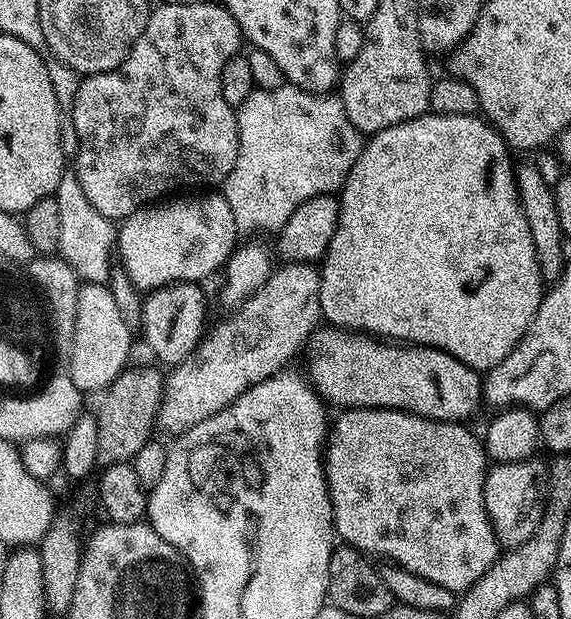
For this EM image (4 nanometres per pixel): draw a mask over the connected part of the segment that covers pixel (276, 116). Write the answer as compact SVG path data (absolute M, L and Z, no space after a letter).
M285 84L282 88L274 88L273 90L255 89L250 92L250 96L246 96L246 100L235 113L236 137L239 138L237 158L234 160L233 170L222 183L222 193L226 204L230 204L230 212L234 212L234 224L237 231L241 235L248 234L244 236L255 235L252 234L255 230L279 232L286 224L286 220L290 220L290 216L294 216L294 208L298 208L298 204L306 204L306 200L310 200L314 196L322 196L323 194L335 195L344 187L346 176L350 176L350 168L354 168L354 160L358 160L366 141L365 135L361 134L358 128L354 128L354 124L350 124L350 116L346 116L346 108L342 104L339 93L336 92L312 94L308 90L303 90L291 84Z

